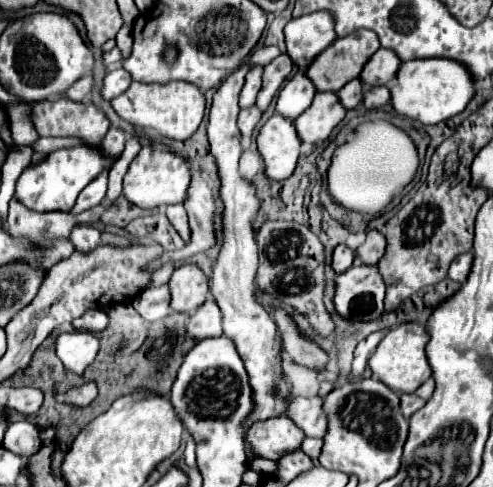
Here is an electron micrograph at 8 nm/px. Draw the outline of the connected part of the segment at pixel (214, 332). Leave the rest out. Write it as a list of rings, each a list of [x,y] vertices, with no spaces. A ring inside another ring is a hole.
[[[207,299],[191,317],[187,323],[187,339],[201,341],[207,337],[219,337],[221,331],[221,311],[213,299]]]

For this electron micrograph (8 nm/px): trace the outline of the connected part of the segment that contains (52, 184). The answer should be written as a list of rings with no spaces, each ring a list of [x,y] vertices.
[[[77,145],[77,147],[65,147],[49,153],[41,163],[27,165],[23,173],[19,175],[15,183],[15,195],[19,203],[23,203],[27,209],[33,211],[71,211],[75,205],[79,193],[103,171],[109,171],[117,157],[107,155],[99,147],[89,145]]]

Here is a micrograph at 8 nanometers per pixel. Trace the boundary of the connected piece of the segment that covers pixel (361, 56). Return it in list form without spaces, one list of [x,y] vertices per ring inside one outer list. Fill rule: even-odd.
[[[359,29],[359,31],[351,33],[349,37],[337,39],[337,41],[331,43],[325,51],[321,51],[321,55],[317,55],[317,57],[309,63],[305,75],[311,79],[311,83],[315,85],[315,89],[317,89],[319,93],[323,93],[323,91],[339,91],[345,83],[349,83],[351,79],[357,79],[357,77],[359,77],[363,65],[367,63],[367,59],[369,59],[379,47],[381,47],[381,45],[379,45],[379,39],[377,39],[377,35],[375,35],[373,31],[369,31],[369,29]]]

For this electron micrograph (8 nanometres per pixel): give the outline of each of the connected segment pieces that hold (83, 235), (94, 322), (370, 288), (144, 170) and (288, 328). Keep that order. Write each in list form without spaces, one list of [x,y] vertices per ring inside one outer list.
[[[75,227],[69,235],[69,241],[73,243],[75,251],[91,253],[99,245],[99,231],[91,227]]]
[[[91,309],[91,311],[87,311],[83,317],[75,319],[73,325],[75,325],[75,329],[79,329],[79,331],[89,331],[89,333],[103,331],[103,329],[107,327],[107,313],[101,311],[101,309]]]
[[[353,263],[335,279],[333,305],[339,317],[347,321],[375,321],[383,313],[385,285],[377,267]]]
[[[147,145],[139,151],[135,161],[131,163],[131,167],[123,179],[123,193],[131,203],[135,203],[141,209],[155,209],[155,207],[163,207],[163,205],[183,203],[187,185],[189,185],[189,177],[191,177],[189,165],[181,155]]]
[[[275,311],[275,317],[277,317],[277,327],[283,335],[283,343],[289,359],[309,369],[323,369],[327,363],[325,351],[321,351],[313,341],[305,339],[283,311]]]

